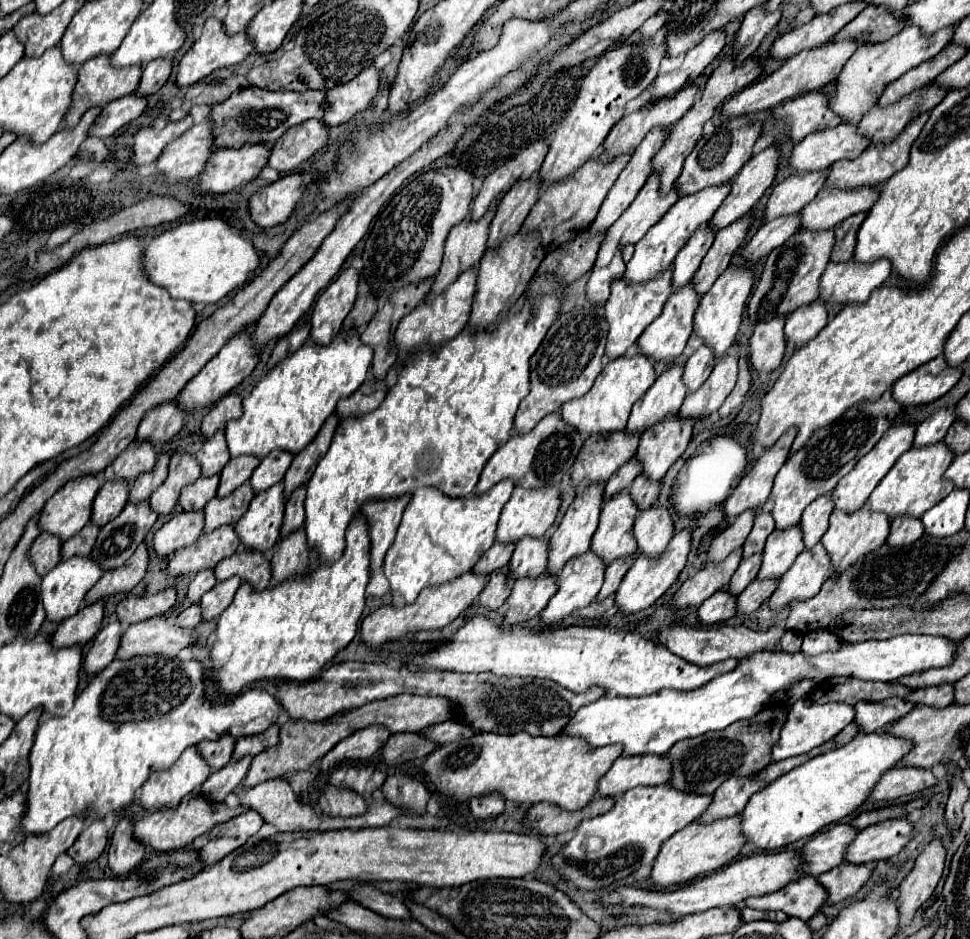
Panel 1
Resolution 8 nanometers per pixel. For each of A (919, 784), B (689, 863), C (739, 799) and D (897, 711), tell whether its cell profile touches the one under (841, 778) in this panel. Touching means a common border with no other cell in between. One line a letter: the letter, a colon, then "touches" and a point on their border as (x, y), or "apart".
A: touches (879, 779)
B: touches (740, 830)
C: touches (748, 799)
D: touches (871, 732)

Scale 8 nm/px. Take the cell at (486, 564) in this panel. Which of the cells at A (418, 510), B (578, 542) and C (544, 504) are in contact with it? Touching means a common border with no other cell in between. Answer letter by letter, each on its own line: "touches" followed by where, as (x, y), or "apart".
A: touches (482, 555)
B: apart
C: touches (505, 544)

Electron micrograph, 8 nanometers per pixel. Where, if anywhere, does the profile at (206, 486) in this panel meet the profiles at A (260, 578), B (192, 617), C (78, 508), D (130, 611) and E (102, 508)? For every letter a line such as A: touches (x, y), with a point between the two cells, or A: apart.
A: apart
B: apart
C: apart
D: apart
E: apart

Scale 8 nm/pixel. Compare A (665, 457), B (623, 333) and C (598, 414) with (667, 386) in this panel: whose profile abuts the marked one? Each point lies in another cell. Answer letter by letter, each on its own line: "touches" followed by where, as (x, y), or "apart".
A: touches (659, 423)
B: apart
C: touches (636, 401)

